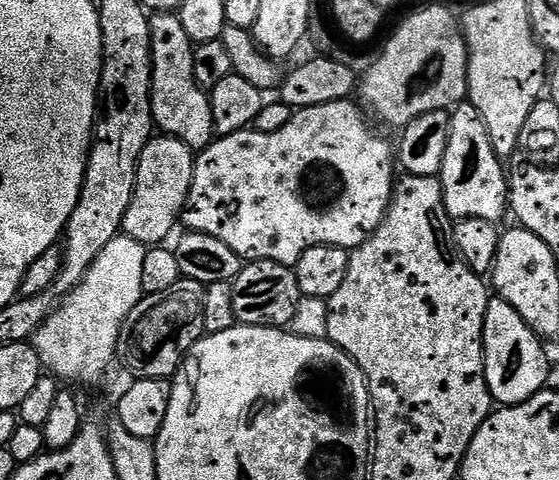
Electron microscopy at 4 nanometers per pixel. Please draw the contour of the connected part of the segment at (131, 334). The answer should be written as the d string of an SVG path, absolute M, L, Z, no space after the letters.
M181 278L174 282L174 286L170 286L170 290L162 290L162 294L145 296L138 302L138 306L134 306L134 310L130 310L116 343L116 356L133 372L133 377L141 380L168 380L175 377L180 365L188 357L188 351L205 335L202 318L204 289L203 284Z

